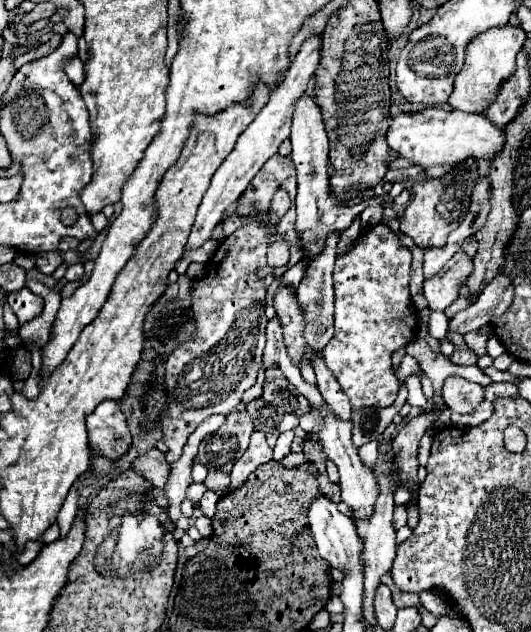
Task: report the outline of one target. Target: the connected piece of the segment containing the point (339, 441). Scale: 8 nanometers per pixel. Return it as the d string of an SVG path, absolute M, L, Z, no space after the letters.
M310 410L310 414L300 417L299 426L306 432L318 432L320 442L324 444L324 450L326 450L328 458L338 466L342 500L352 508L352 520L368 520L374 512L374 504L376 504L376 498L380 494L380 486L378 486L378 478L376 478L374 470L368 468L360 460L358 448L352 446L352 434L350 434L352 426L350 426L350 422L342 422L342 420L334 418L330 410L326 410L324 414L320 414L318 410Z

